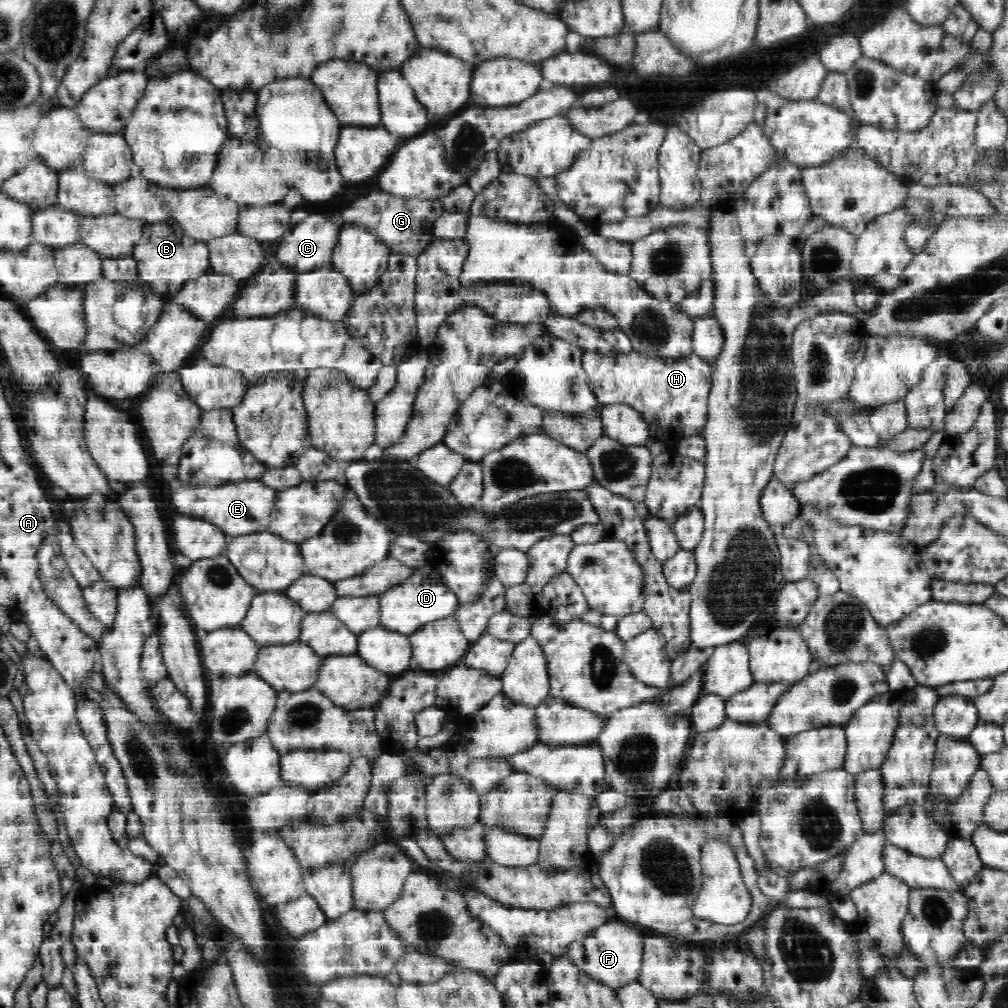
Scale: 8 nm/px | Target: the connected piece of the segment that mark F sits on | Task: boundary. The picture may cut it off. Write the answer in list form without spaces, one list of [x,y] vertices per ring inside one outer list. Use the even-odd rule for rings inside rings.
[[[613,919],[606,921],[586,935],[586,938],[572,942],[566,950],[566,958],[581,972],[600,981],[611,989],[619,989],[626,986],[639,977],[643,961],[643,942],[645,936],[634,929],[633,924]]]

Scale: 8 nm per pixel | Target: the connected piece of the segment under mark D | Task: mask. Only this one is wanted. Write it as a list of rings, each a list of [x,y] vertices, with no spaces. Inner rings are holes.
[[[429,564],[417,568],[408,580],[393,586],[392,589],[385,590],[379,598],[380,625],[388,630],[400,631],[404,635],[413,633],[422,625],[428,625],[452,615],[459,604],[457,595],[442,579],[439,572]]]

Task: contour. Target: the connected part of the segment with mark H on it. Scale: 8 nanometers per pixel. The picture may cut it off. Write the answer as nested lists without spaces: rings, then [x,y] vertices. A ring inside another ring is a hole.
[[[641,351],[613,355],[584,352],[582,362],[597,402],[602,405],[626,403],[641,411],[652,439],[658,438],[657,428],[672,430],[679,439],[700,435],[705,427],[714,364],[693,351],[678,359],[657,358]]]

